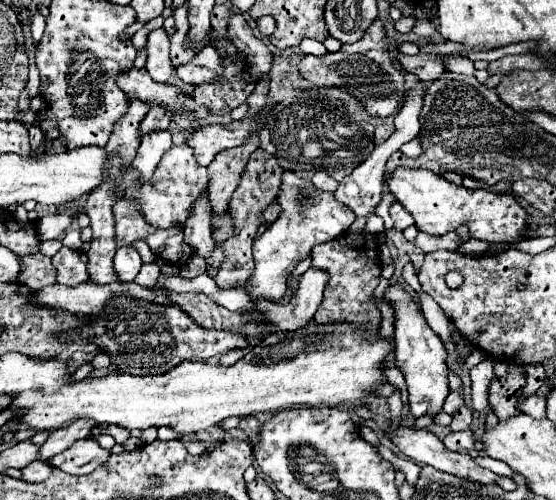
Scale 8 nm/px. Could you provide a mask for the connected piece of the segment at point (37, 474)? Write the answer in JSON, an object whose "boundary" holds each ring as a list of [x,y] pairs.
{"boundary":[[[29,463],[29,467],[21,469],[23,481],[29,481],[29,483],[45,481],[51,475],[51,471],[53,471],[53,467],[49,467],[49,463]]]}

